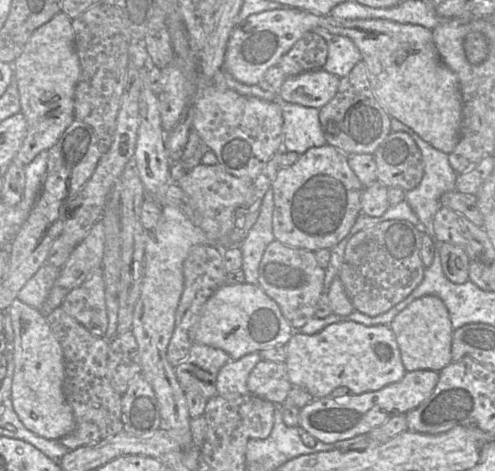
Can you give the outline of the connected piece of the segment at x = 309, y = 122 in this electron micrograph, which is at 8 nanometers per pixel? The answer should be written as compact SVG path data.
M280 102L283 116L283 143L281 152L305 153L312 147L327 144L323 135L319 109Z

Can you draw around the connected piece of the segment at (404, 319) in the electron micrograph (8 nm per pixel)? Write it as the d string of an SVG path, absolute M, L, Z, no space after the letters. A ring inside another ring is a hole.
M422 296L411 302L393 318L389 328L395 335L401 360L407 372L416 370L439 372L452 362L451 342L454 328L447 307L437 296Z

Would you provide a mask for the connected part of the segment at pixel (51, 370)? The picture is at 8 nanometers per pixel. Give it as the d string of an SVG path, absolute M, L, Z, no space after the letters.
M16 298L8 312L14 332L13 409L22 424L36 435L46 439L61 439L75 428L74 414L63 391L65 368L61 345L41 314L41 308L33 308Z

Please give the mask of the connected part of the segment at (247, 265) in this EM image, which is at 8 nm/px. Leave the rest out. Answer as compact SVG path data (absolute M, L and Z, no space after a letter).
M270 188L262 201L257 221L239 248L243 262L241 270L248 284L258 284L259 265L266 247L275 240L273 234L274 193Z

